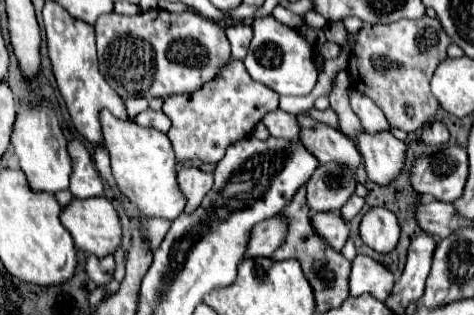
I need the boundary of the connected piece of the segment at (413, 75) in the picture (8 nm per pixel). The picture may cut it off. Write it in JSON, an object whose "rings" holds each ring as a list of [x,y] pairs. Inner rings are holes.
{"rings":[[[429,16],[419,20],[399,20],[393,24],[363,24],[355,38],[355,46],[347,64],[351,86],[359,86],[359,90],[383,110],[393,128],[411,134],[427,126],[431,118],[437,118],[439,102],[431,94],[429,82],[439,62],[447,58],[449,42],[451,40],[445,34],[441,22]],[[405,104],[413,106],[413,118],[405,114]]]}

